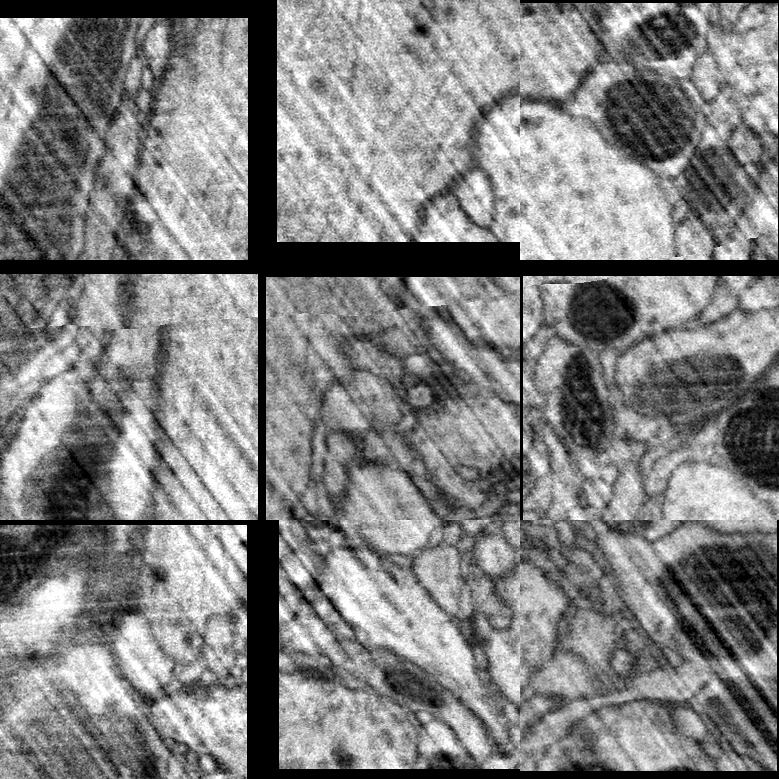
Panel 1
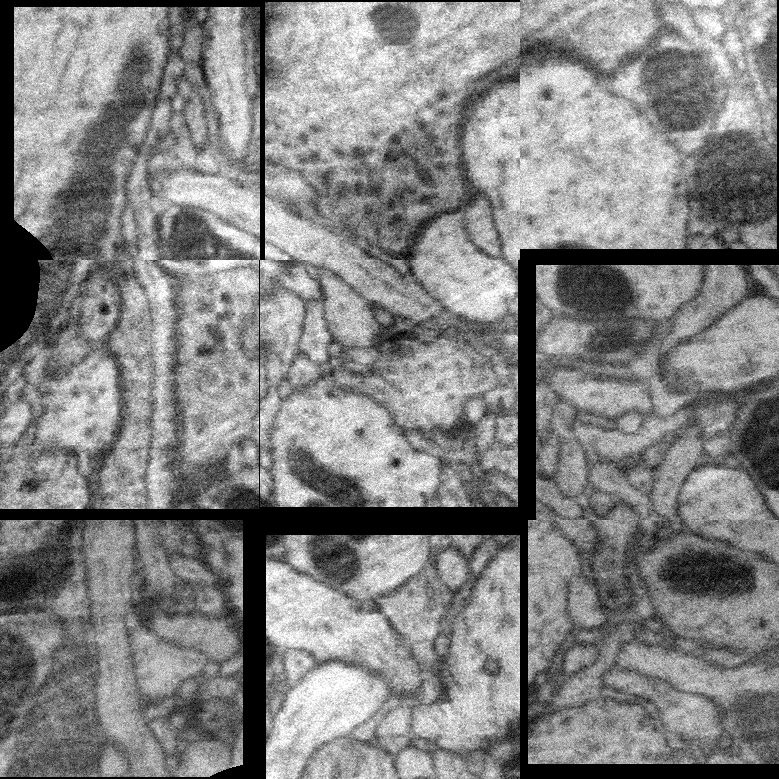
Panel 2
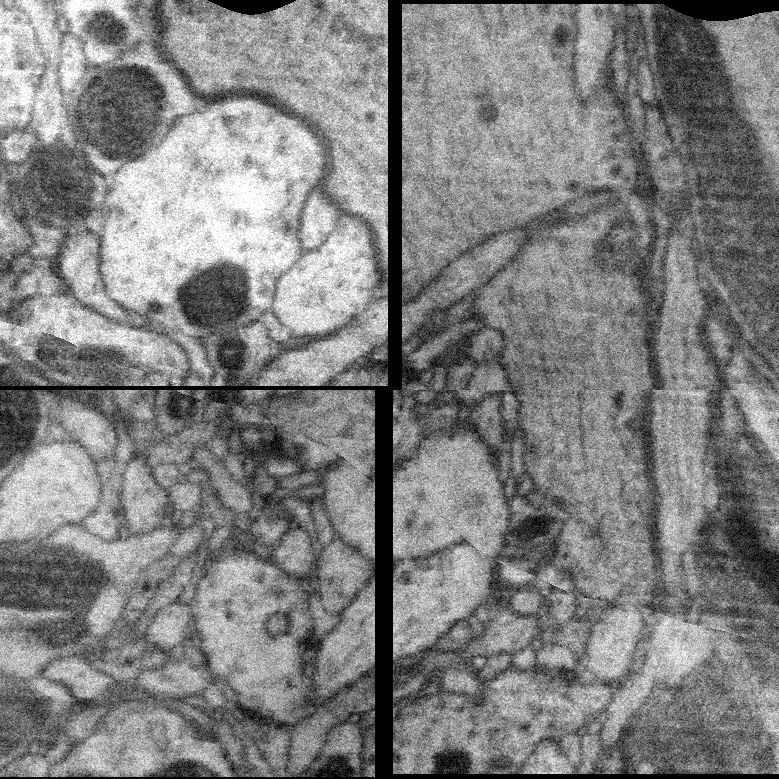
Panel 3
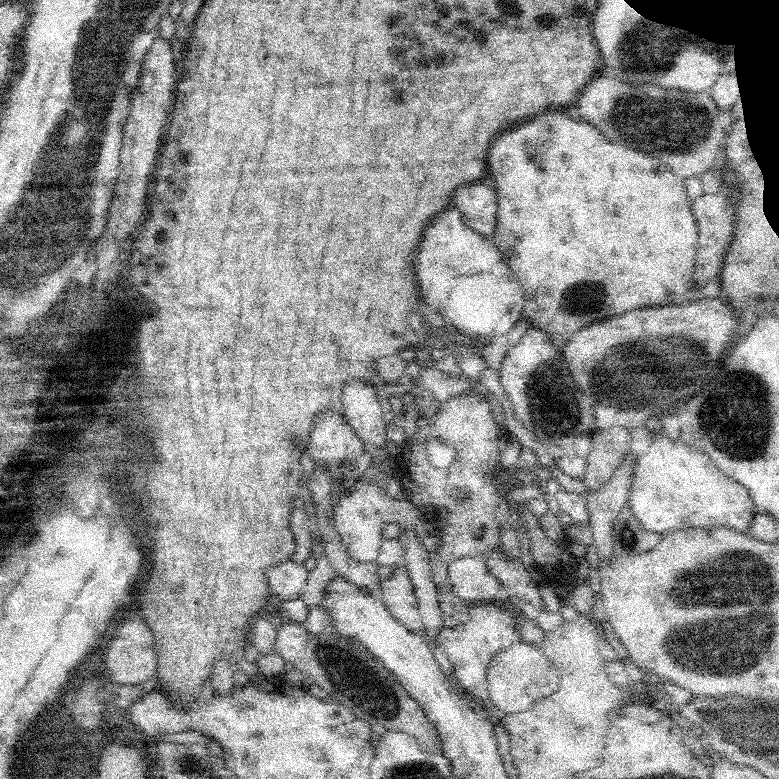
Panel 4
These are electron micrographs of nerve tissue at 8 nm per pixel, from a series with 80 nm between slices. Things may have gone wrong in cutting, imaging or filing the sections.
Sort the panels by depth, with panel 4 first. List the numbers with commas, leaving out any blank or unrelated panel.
4, 1, 3, 2

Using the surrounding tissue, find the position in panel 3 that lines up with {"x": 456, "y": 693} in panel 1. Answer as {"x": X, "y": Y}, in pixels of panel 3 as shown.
{"x": 327, "y": 694}

